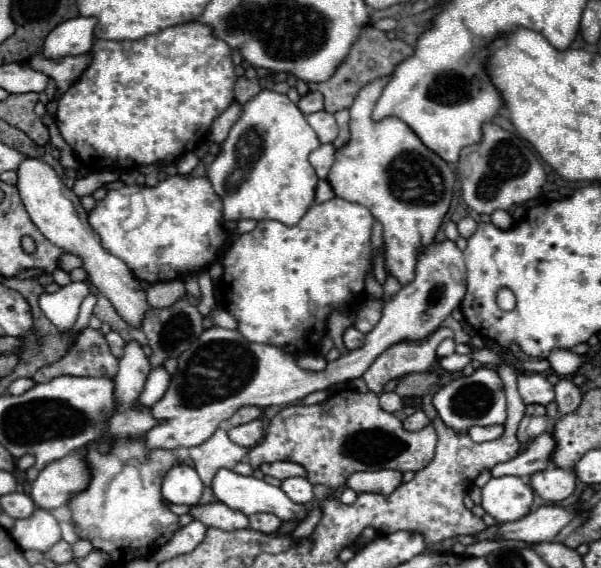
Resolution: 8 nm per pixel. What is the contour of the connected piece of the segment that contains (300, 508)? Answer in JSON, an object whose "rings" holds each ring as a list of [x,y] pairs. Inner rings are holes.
{"rings":[[[219,470],[217,476],[213,478],[213,484],[211,484],[217,500],[221,500],[223,504],[227,504],[229,508],[233,510],[241,510],[245,514],[257,514],[257,512],[271,512],[275,514],[279,520],[291,520],[291,522],[301,522],[307,518],[307,506],[303,504],[297,504],[297,502],[291,502],[289,496],[277,488],[277,486],[271,486],[267,484],[265,480],[259,480],[255,476],[241,476],[241,474],[235,474],[233,470]]]}

